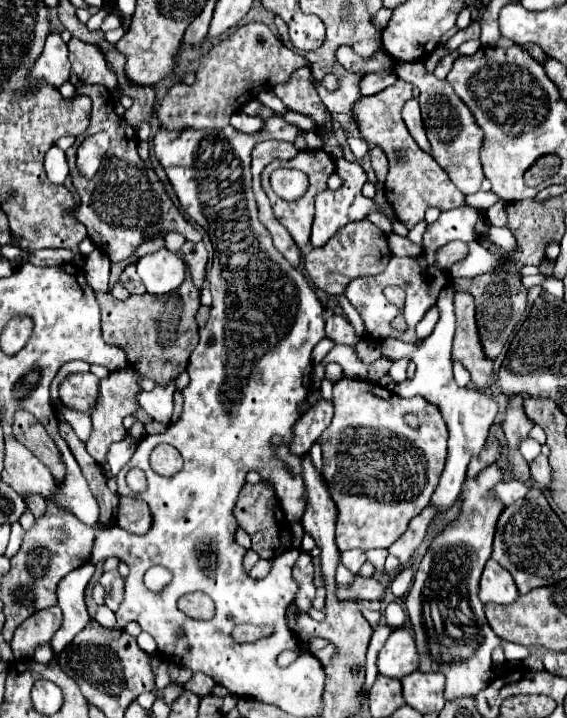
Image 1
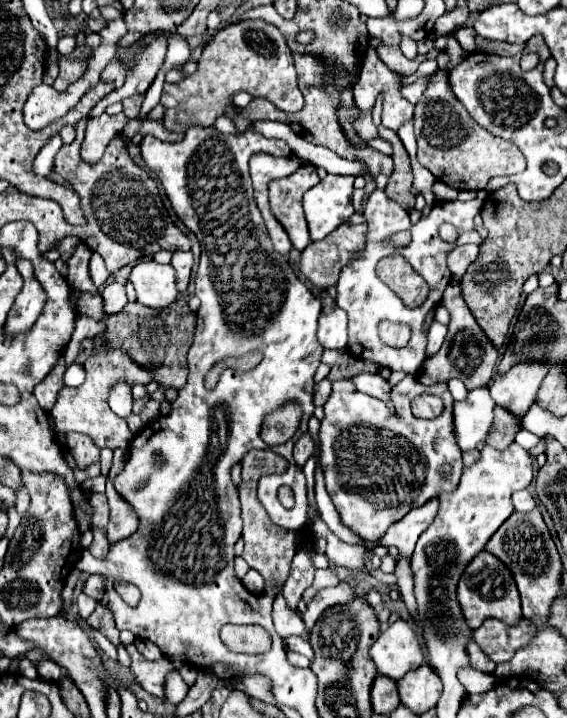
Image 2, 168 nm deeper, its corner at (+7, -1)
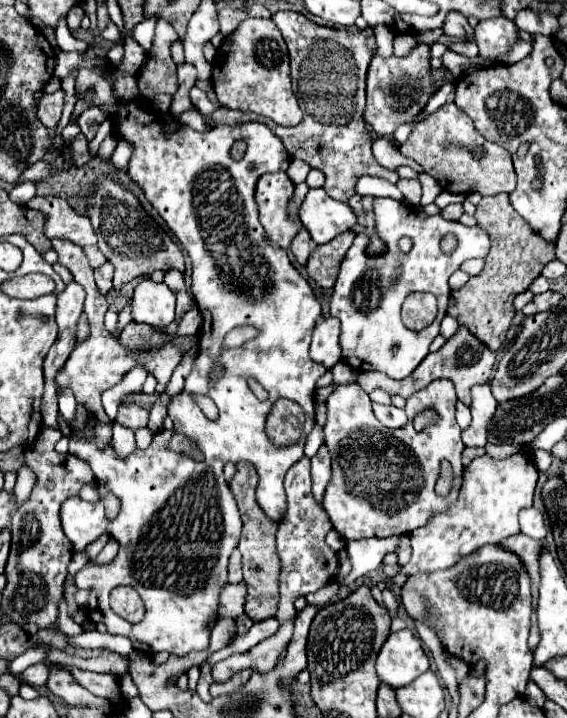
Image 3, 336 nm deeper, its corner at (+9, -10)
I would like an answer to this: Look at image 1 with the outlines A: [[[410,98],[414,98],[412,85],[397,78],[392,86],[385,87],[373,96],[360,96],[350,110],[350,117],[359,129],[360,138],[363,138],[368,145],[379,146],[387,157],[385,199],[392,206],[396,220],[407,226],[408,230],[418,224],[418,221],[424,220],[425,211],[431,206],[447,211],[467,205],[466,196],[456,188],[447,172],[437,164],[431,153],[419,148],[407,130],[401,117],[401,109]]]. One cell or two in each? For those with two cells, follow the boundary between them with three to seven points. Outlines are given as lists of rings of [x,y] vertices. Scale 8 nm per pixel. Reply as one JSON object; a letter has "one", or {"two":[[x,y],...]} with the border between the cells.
{"A":"one"}

